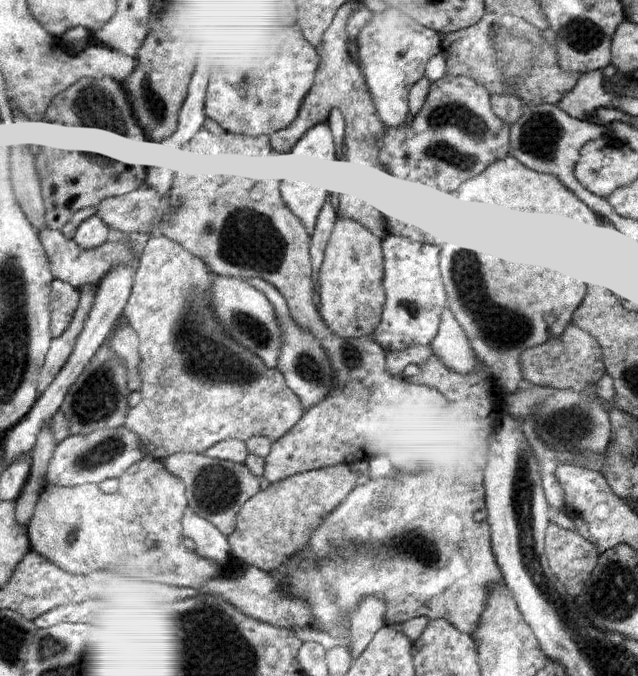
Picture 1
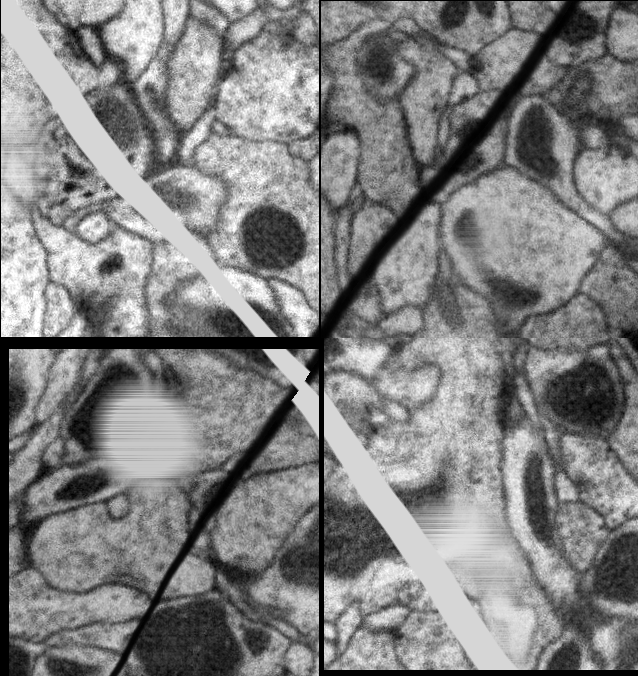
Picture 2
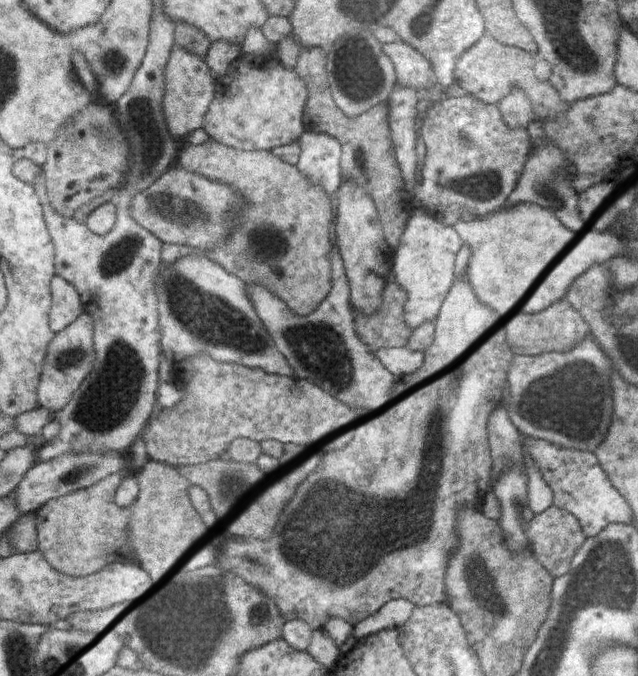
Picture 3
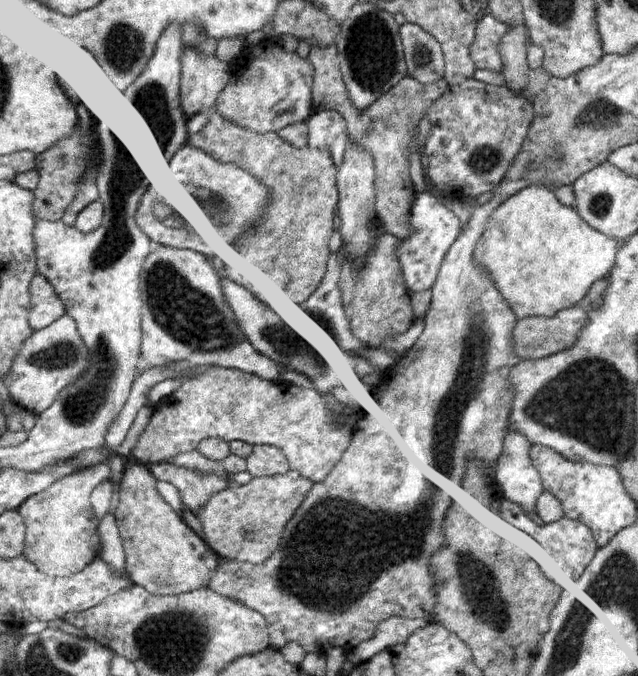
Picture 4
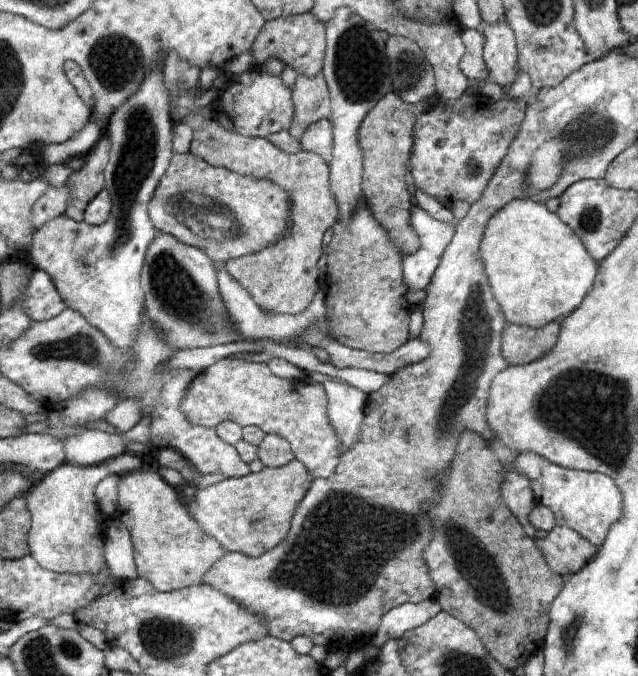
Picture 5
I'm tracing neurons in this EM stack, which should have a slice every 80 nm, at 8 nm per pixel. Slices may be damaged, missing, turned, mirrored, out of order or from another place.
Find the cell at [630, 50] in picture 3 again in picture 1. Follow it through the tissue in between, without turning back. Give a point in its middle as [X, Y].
[631, 49]

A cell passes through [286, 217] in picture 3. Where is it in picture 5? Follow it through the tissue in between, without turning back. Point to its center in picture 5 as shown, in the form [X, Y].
[284, 277]

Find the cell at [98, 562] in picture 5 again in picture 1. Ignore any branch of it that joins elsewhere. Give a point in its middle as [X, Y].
[139, 533]

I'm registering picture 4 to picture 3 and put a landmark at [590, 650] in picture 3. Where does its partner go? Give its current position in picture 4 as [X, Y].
[597, 662]

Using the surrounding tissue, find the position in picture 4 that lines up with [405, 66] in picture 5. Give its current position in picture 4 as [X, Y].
[419, 52]

